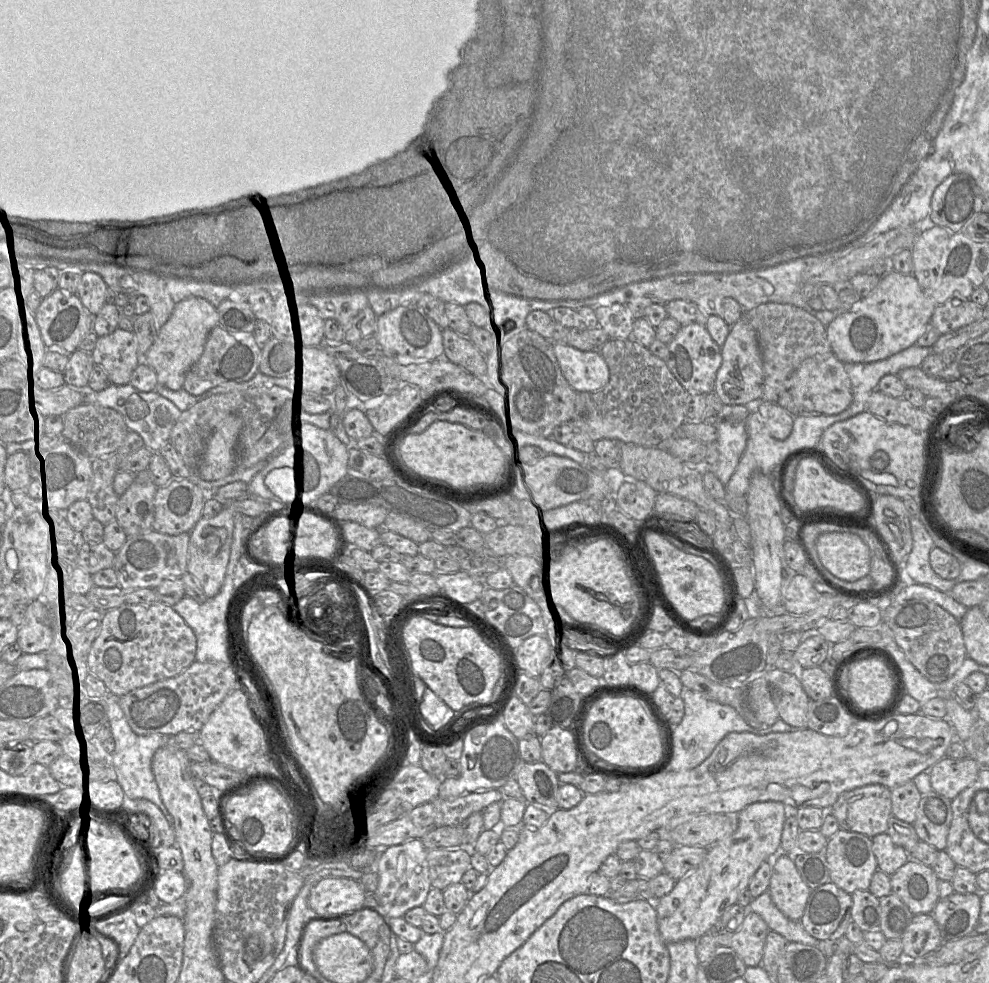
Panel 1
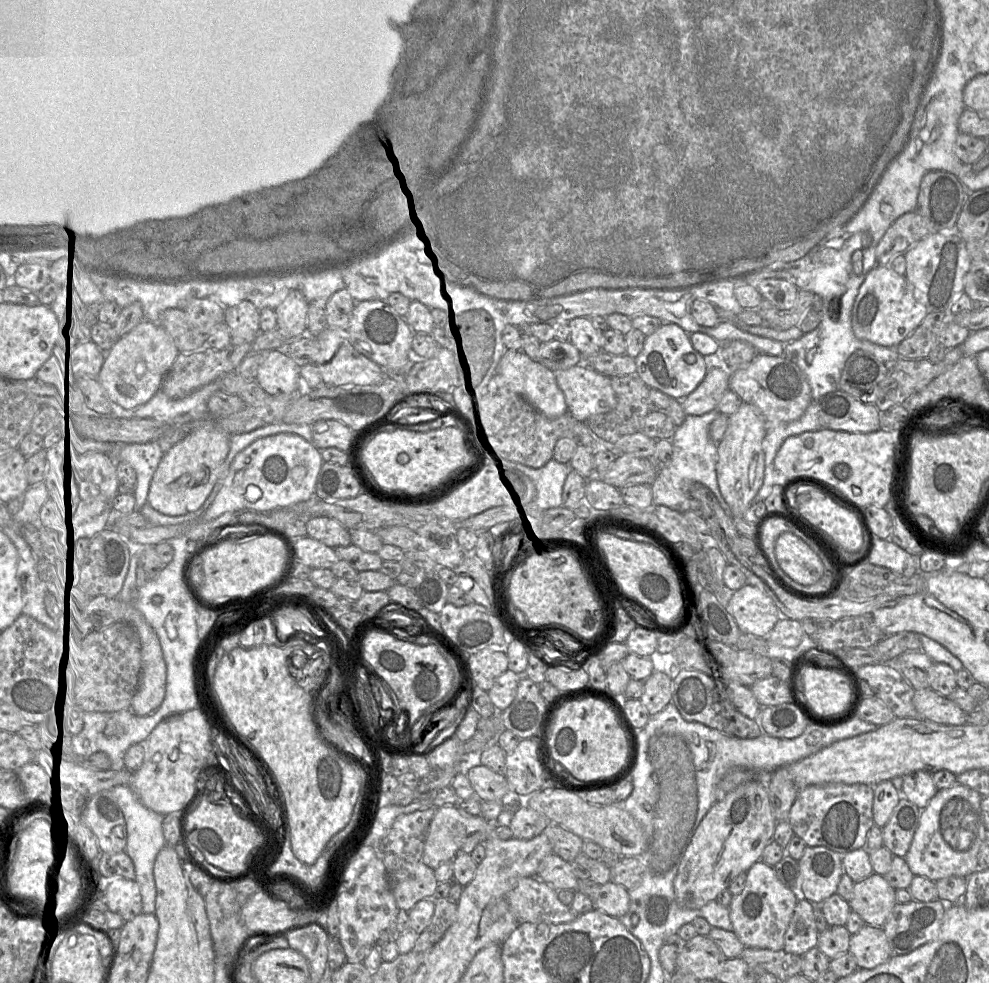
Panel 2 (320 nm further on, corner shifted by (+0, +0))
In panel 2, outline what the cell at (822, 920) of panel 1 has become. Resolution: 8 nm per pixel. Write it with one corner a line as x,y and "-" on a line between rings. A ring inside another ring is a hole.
805,898
800,899
784,935
783,949
803,956
813,947
817,947
818,937
813,904

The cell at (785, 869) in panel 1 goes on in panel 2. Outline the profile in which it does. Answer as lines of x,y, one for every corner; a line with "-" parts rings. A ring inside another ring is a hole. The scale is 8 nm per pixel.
760,859
748,869
742,892
732,896
728,907
732,931
746,948
781,950
797,902
797,896
777,878
773,866

